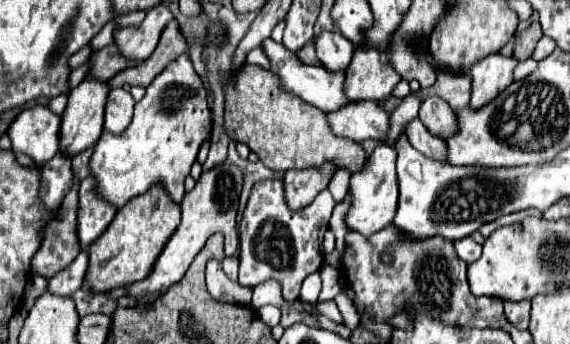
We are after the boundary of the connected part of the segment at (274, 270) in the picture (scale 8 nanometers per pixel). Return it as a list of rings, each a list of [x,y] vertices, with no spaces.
[[[265,180],[255,183],[241,220],[241,254],[239,254],[239,284],[247,286],[247,288],[255,288],[267,280],[275,280],[281,284],[281,296],[287,302],[295,302],[299,298],[299,290],[303,280],[313,274],[319,272],[321,264],[323,264],[323,234],[329,228],[329,218],[331,212],[335,208],[335,202],[331,198],[331,192],[325,188],[317,194],[317,198],[303,210],[299,212],[291,212],[287,208],[284,199],[283,184],[277,182],[272,184],[271,180]]]

